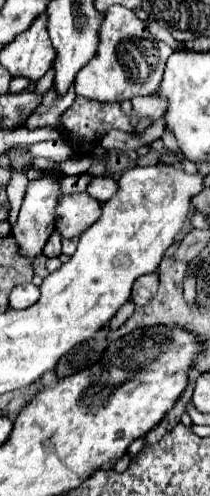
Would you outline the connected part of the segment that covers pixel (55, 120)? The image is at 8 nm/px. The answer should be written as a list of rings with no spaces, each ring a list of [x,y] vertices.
[[[74,86],[64,94],[58,96],[56,92],[48,92],[44,94],[40,106],[36,108],[36,112],[32,112],[32,116],[28,116],[26,128],[34,130],[34,128],[42,128],[42,126],[60,126],[60,116],[66,108],[70,108],[70,104],[74,102],[76,94],[74,94]]]

